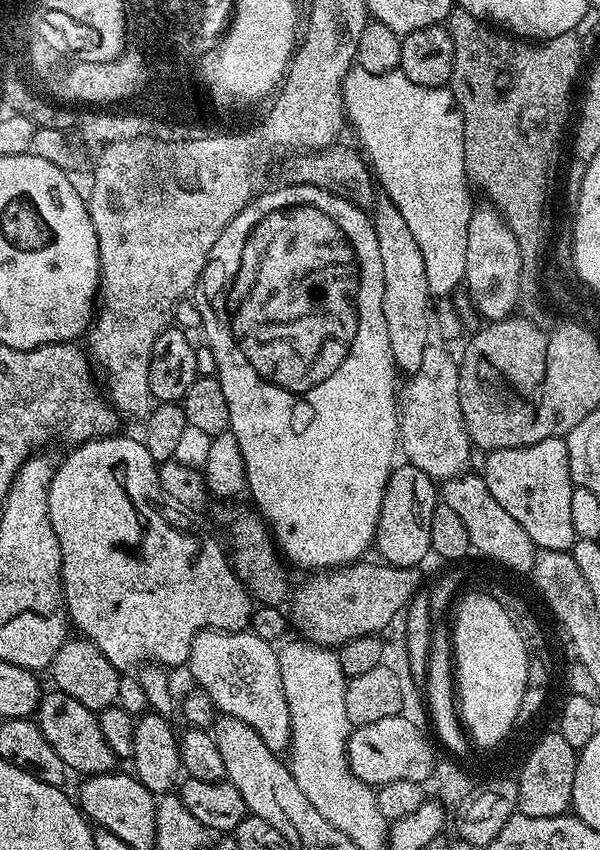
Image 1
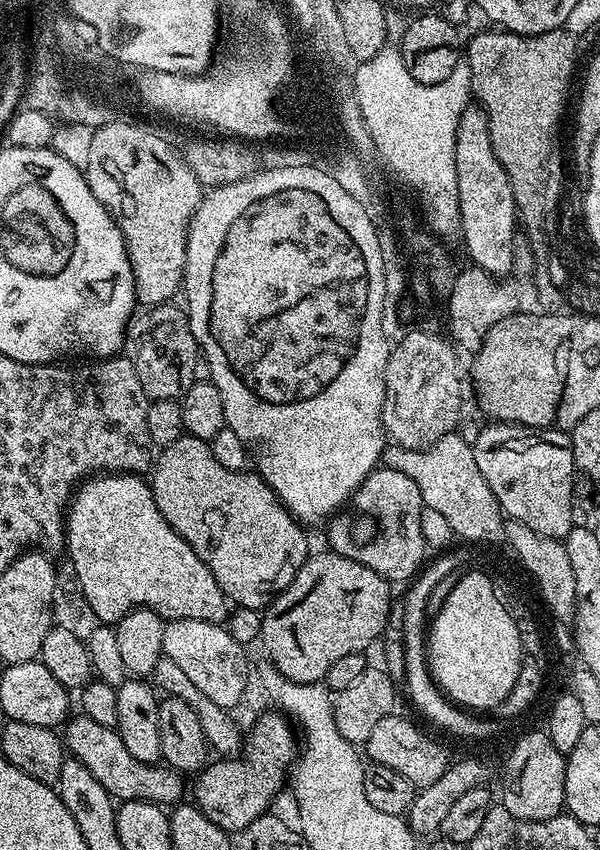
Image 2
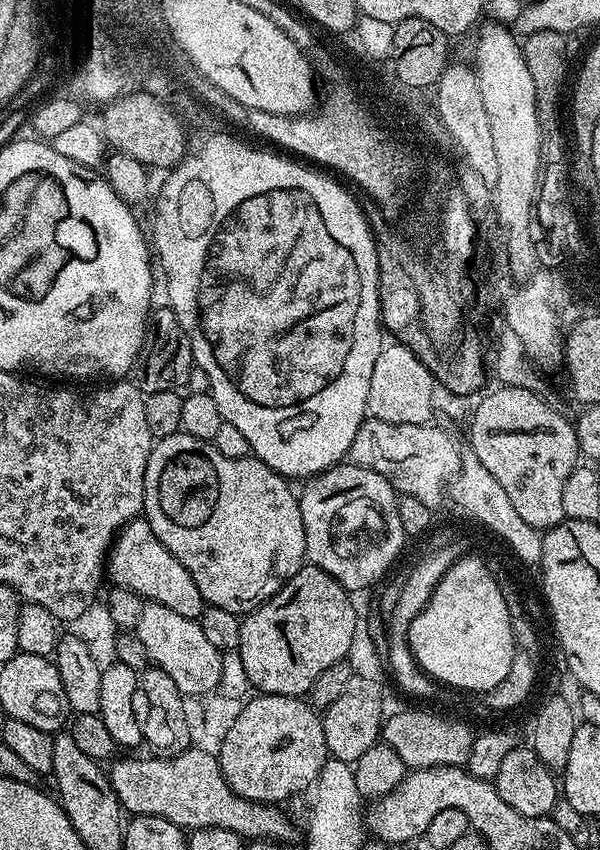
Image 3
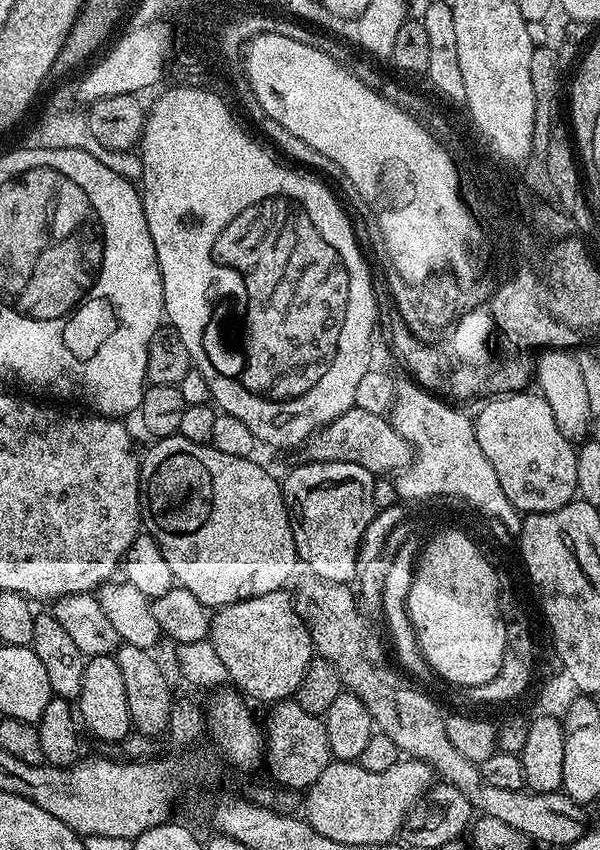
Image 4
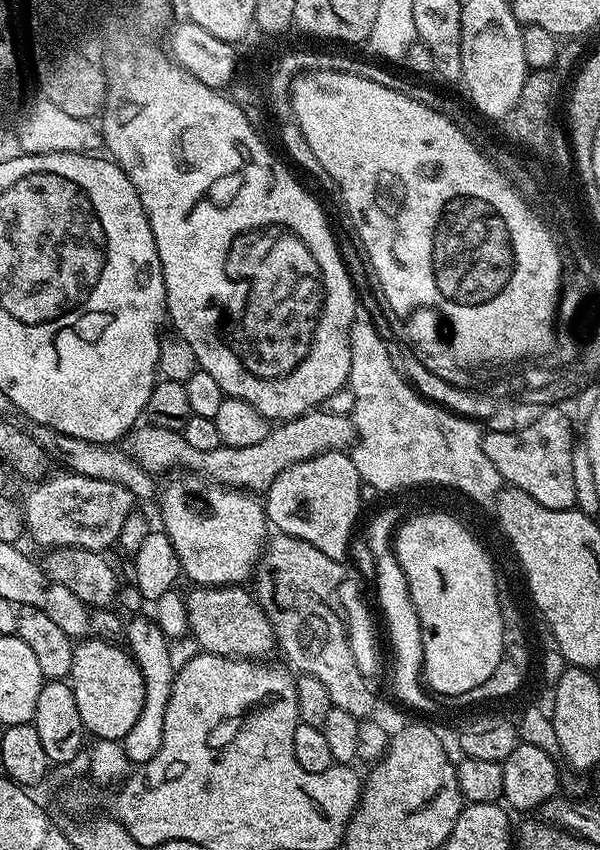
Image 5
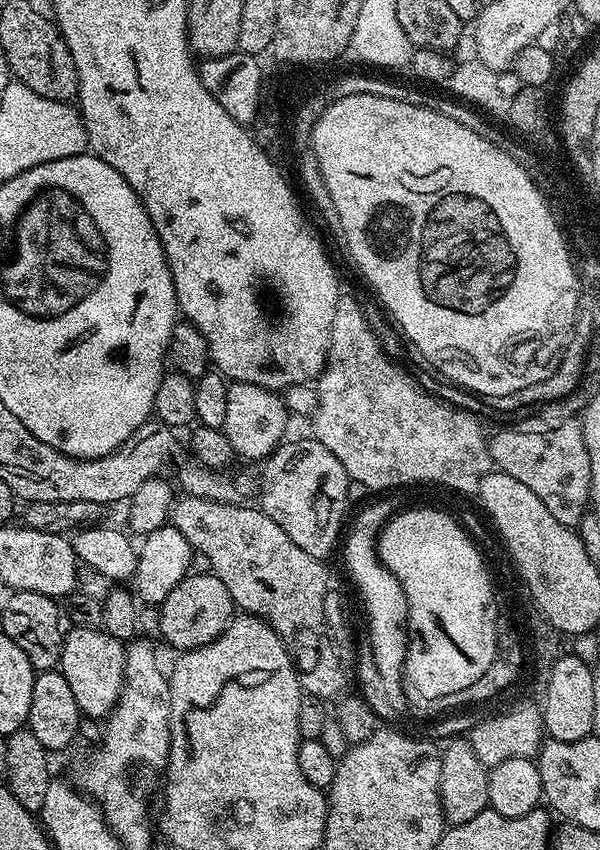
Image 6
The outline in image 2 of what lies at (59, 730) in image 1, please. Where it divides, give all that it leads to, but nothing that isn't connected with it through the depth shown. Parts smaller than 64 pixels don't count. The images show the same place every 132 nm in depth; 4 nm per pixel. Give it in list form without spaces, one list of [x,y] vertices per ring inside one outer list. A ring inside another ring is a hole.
[[[83,714],[75,716],[67,721],[62,732],[67,751],[80,760],[82,766],[86,766],[86,770],[90,770],[90,774],[94,774],[94,778],[102,782],[102,786],[106,786],[113,801],[145,800],[151,804],[172,806],[181,799],[182,776],[176,769],[161,766],[159,763],[138,762],[138,758],[134,758],[130,750],[126,750],[126,742],[122,742],[120,733],[115,728],[98,726],[98,722]]]

